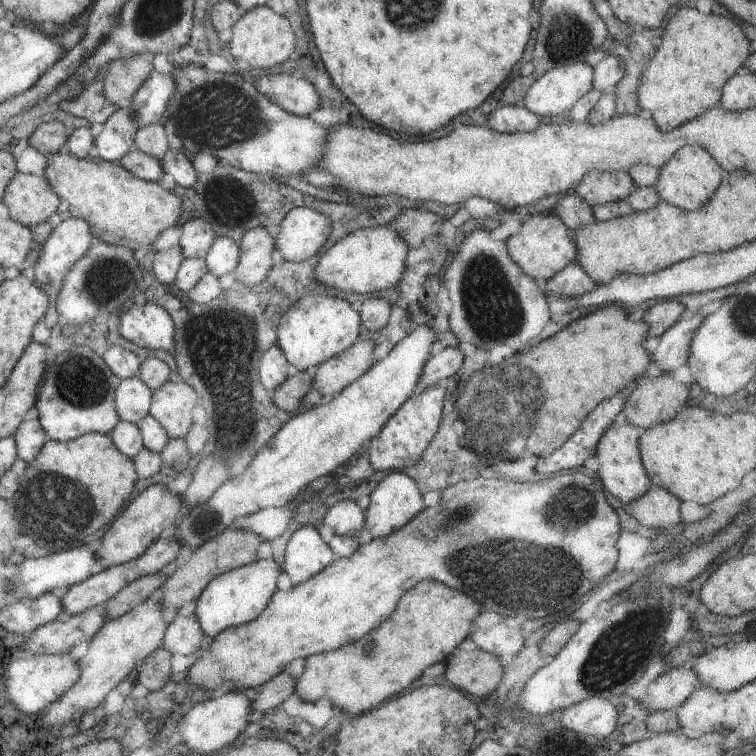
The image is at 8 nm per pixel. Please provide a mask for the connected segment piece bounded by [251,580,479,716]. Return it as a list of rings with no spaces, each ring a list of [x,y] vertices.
[[[416,582],[399,598],[389,618],[363,638],[339,650],[304,658],[303,670],[297,678],[281,671],[262,683],[251,699],[251,711],[271,710],[294,692],[301,702],[327,698],[331,706],[349,716],[367,712],[407,688],[427,666],[447,658],[468,636],[471,620],[477,614],[479,604],[471,598],[437,582]]]

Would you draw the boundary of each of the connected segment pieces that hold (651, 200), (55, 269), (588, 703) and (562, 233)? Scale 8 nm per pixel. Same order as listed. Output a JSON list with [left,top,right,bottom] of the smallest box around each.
[[627,144,722,212],[29,216,97,285],[559,697,617,738],[505,212,577,280]]

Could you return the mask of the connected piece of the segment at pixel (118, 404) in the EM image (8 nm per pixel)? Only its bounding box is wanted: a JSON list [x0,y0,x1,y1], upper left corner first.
[113,376,153,425]

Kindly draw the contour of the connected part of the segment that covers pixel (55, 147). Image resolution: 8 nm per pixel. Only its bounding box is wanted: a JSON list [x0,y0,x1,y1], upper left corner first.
[27,121,70,154]

